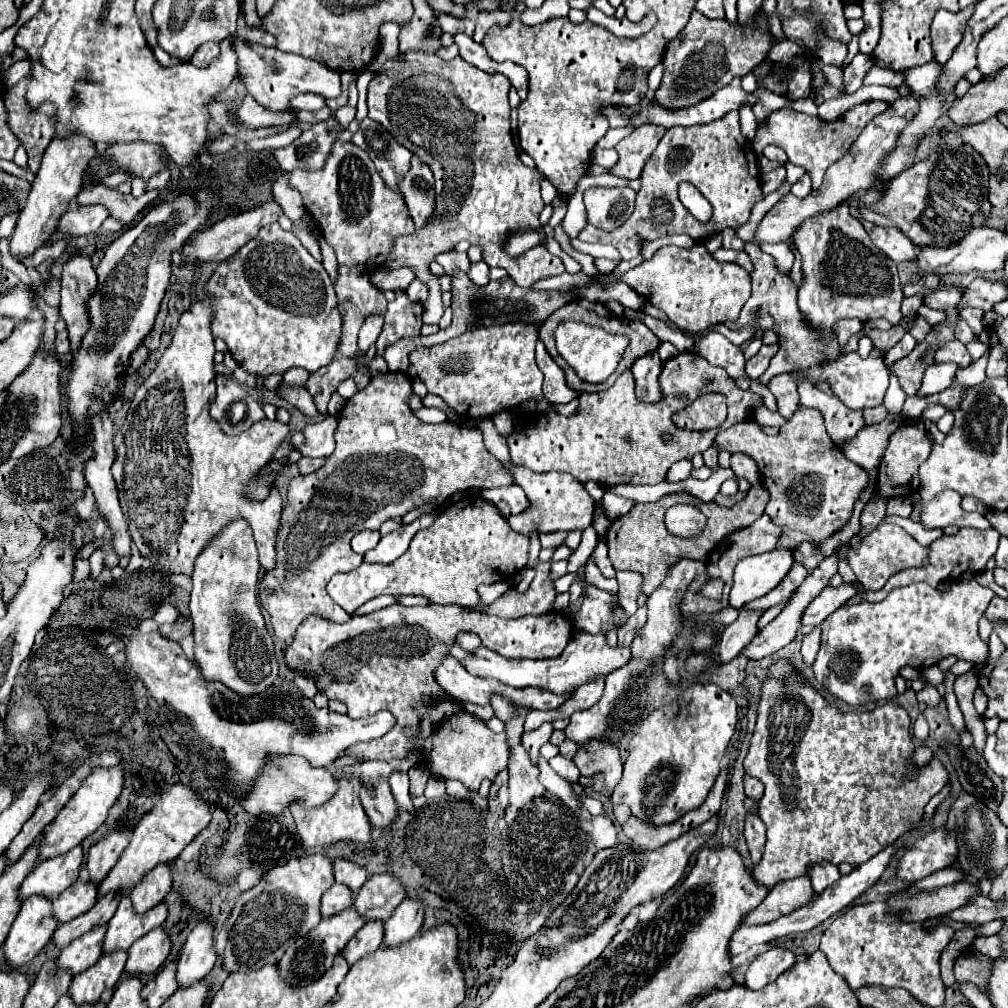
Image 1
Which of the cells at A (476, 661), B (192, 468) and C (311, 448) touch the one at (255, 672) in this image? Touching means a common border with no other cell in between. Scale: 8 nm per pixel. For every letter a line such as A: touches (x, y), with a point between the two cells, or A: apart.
A: apart
B: touches (220, 532)
C: apart

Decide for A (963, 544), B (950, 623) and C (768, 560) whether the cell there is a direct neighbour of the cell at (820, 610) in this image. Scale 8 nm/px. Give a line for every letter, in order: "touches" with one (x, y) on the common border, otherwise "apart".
A: touches (852, 596)
B: touches (829, 615)
C: apart

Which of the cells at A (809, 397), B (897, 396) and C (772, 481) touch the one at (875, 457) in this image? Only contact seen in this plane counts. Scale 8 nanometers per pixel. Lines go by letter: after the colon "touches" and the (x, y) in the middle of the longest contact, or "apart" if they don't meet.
A: touches (855, 433)
B: touches (896, 413)
C: touches (855, 462)

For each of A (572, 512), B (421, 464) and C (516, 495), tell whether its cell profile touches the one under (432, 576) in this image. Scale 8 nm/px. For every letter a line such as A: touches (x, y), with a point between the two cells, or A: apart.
A: touches (516, 530)
B: touches (330, 594)
C: touches (486, 499)

